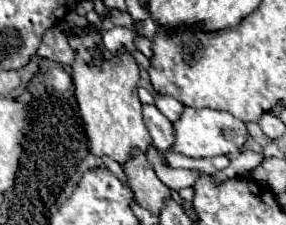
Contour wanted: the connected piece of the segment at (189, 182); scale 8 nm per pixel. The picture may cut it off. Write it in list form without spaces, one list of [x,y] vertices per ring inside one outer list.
[[[154,147],[148,149],[146,157],[148,157],[150,167],[156,171],[158,179],[160,179],[166,187],[170,187],[170,189],[174,189],[174,191],[178,191],[178,189],[182,189],[182,187],[192,187],[194,181],[196,181],[198,175],[200,175],[198,171],[192,171],[192,169],[174,169],[174,167],[166,165]]]

